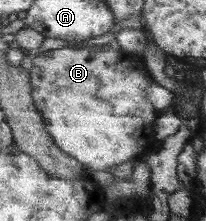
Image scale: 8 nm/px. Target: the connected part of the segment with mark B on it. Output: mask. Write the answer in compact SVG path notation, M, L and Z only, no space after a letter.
M90 45L88 47L62 47L58 49L52 49L45 51L33 58L33 66L29 70L30 77L32 78L32 85L34 86L34 101L38 107L38 111L42 114L42 117L46 121L47 130L50 131L51 136L57 143L57 146L64 150L81 162L85 168L89 168L93 171L108 172L111 166L117 166L125 162L134 161L135 158L146 157L156 148L156 145L160 144L156 138L155 123L160 116L159 112L154 107L154 103L150 101L148 90L153 83L153 78L150 76L149 70L146 68L143 56L138 53L129 53L119 49L113 50L108 46Z

